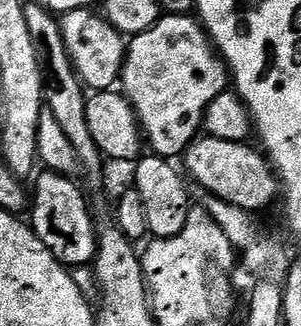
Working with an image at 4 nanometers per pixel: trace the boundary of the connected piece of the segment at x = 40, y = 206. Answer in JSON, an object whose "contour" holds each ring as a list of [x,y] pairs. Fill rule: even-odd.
{"contour":[[[48,169],[40,173],[41,176],[36,176],[37,192],[34,190],[31,195],[33,232],[66,268],[88,268],[97,258],[97,229],[84,193],[73,184],[74,180],[68,175],[57,175]]]}

